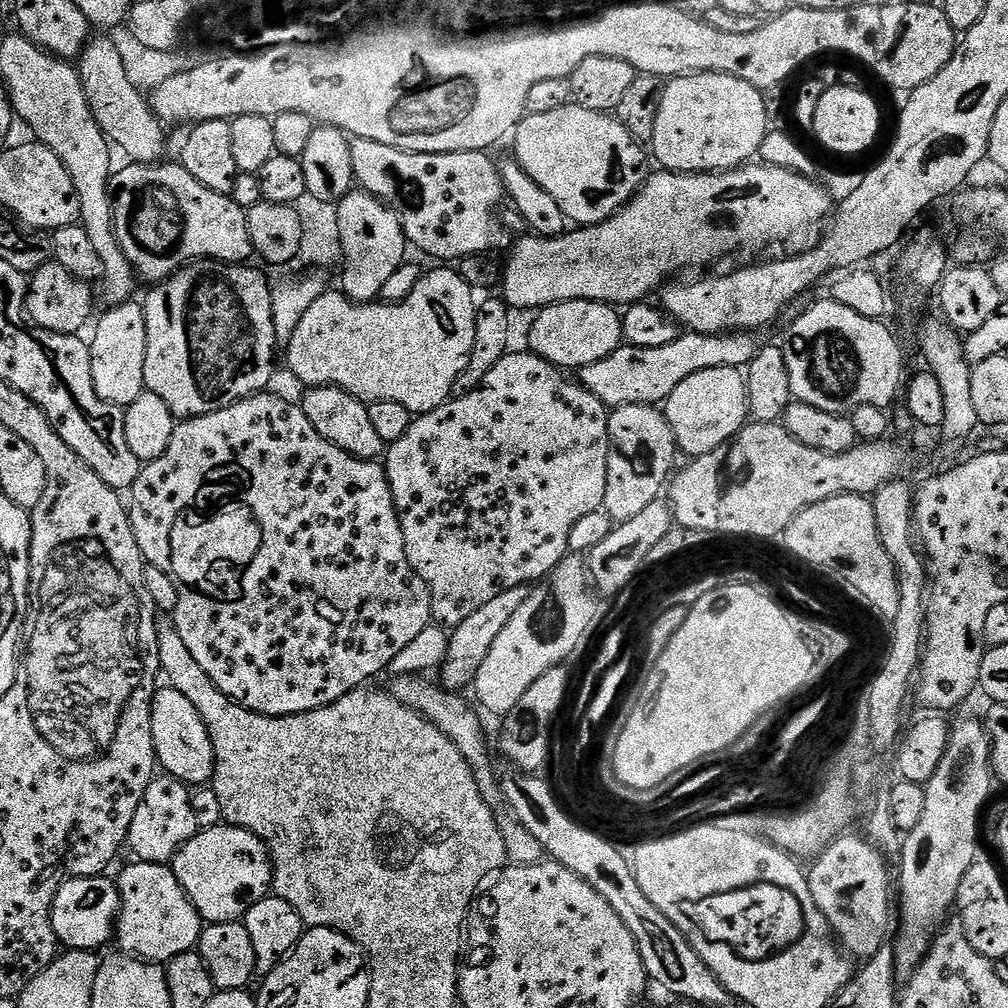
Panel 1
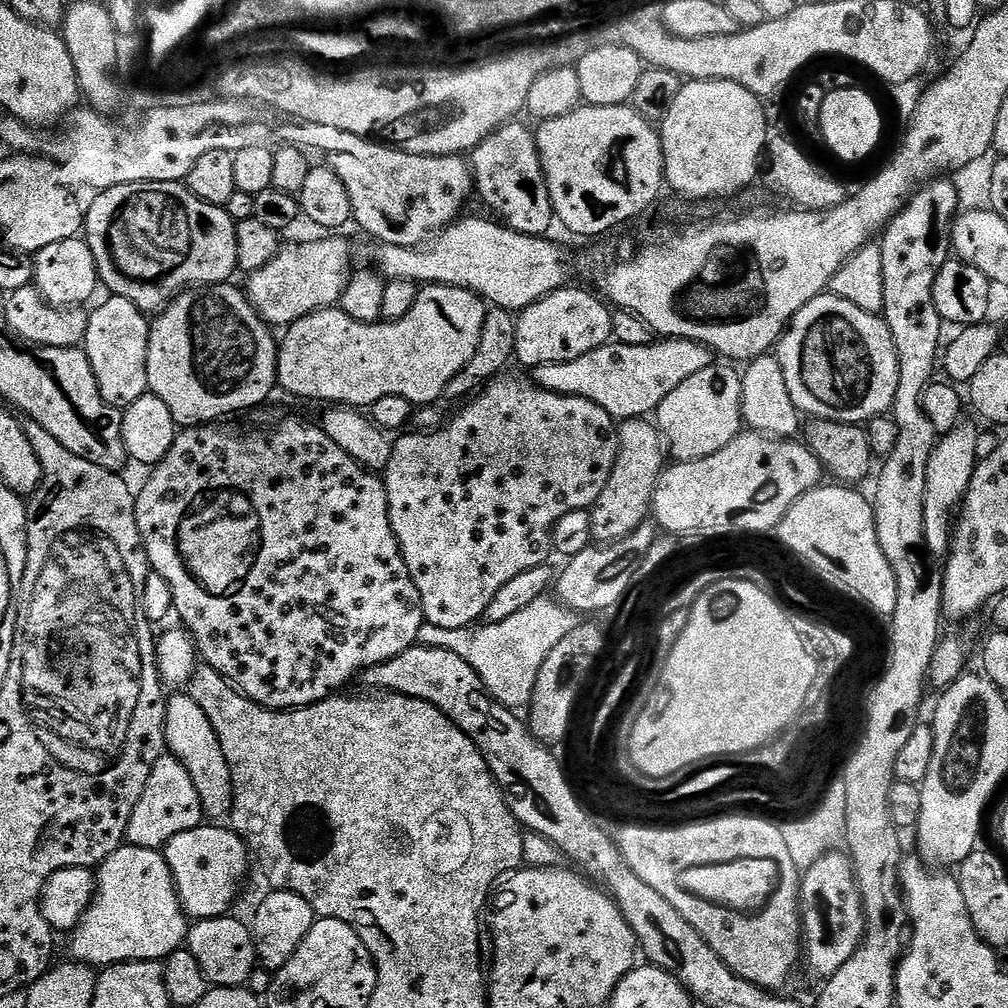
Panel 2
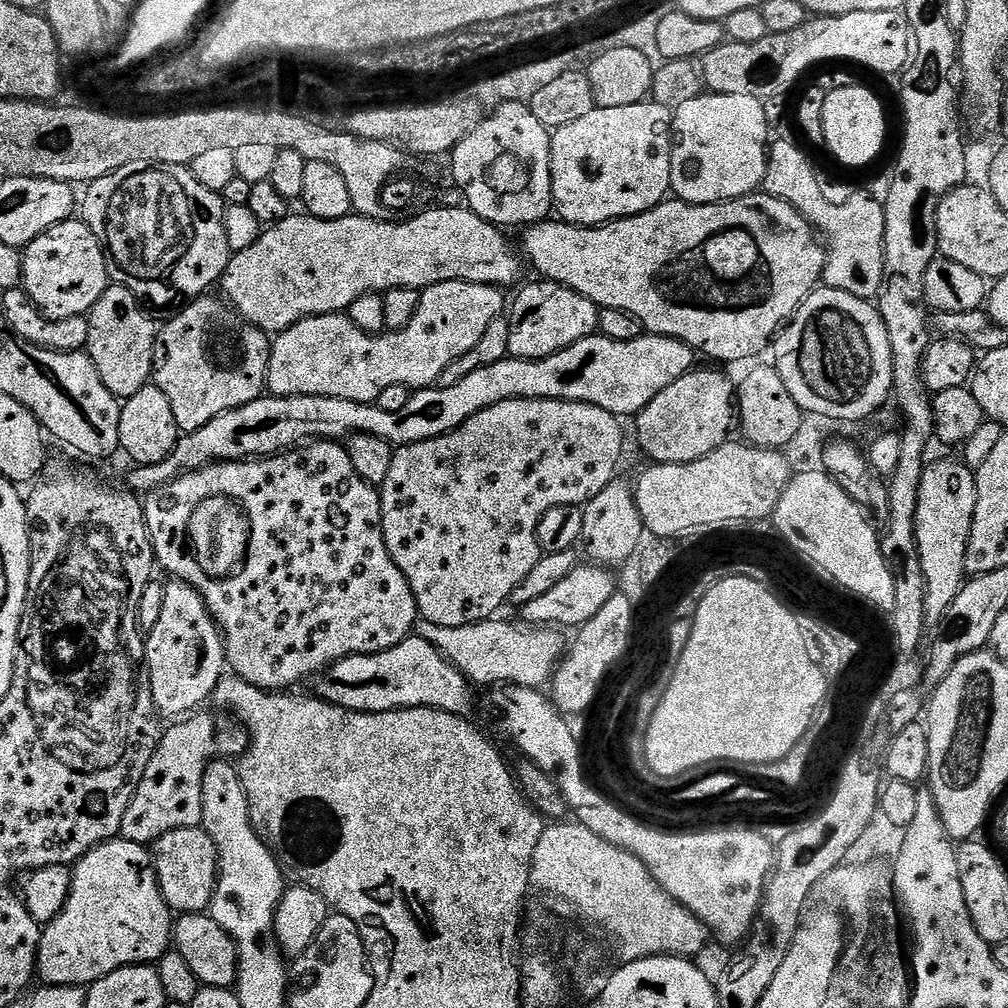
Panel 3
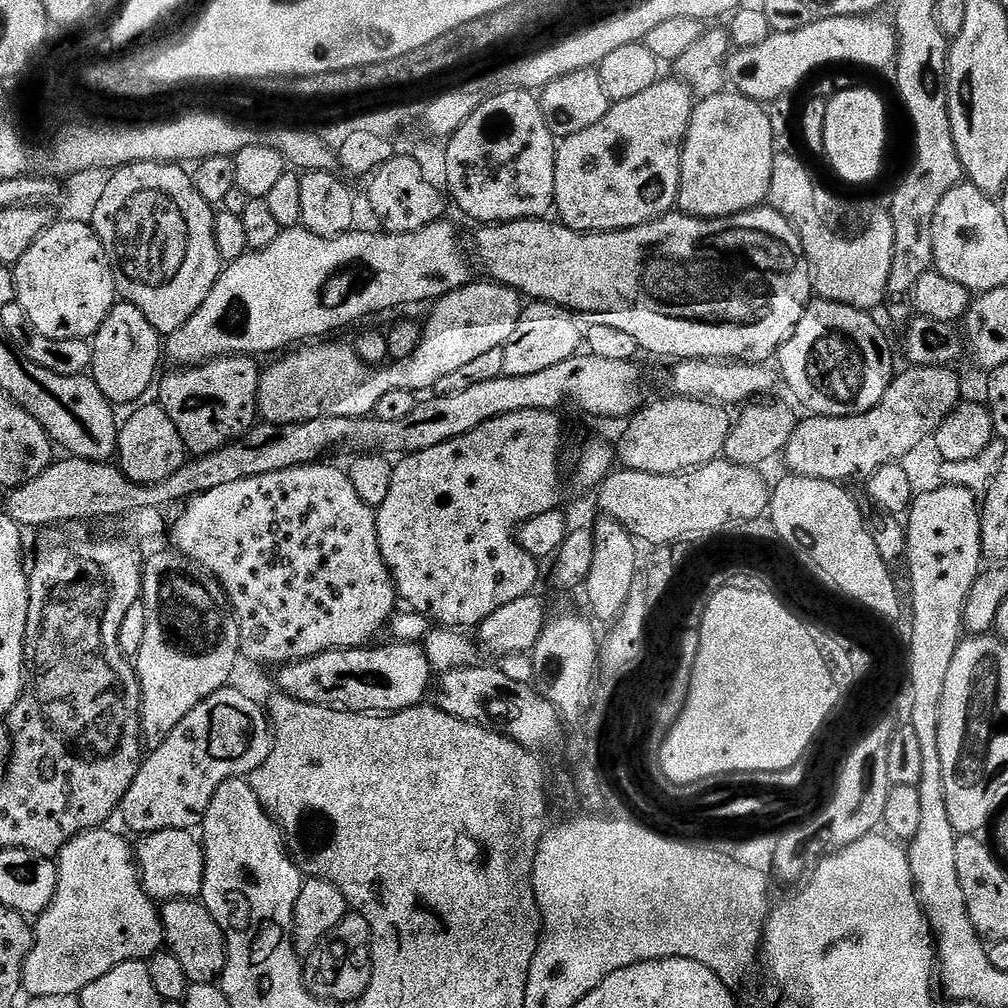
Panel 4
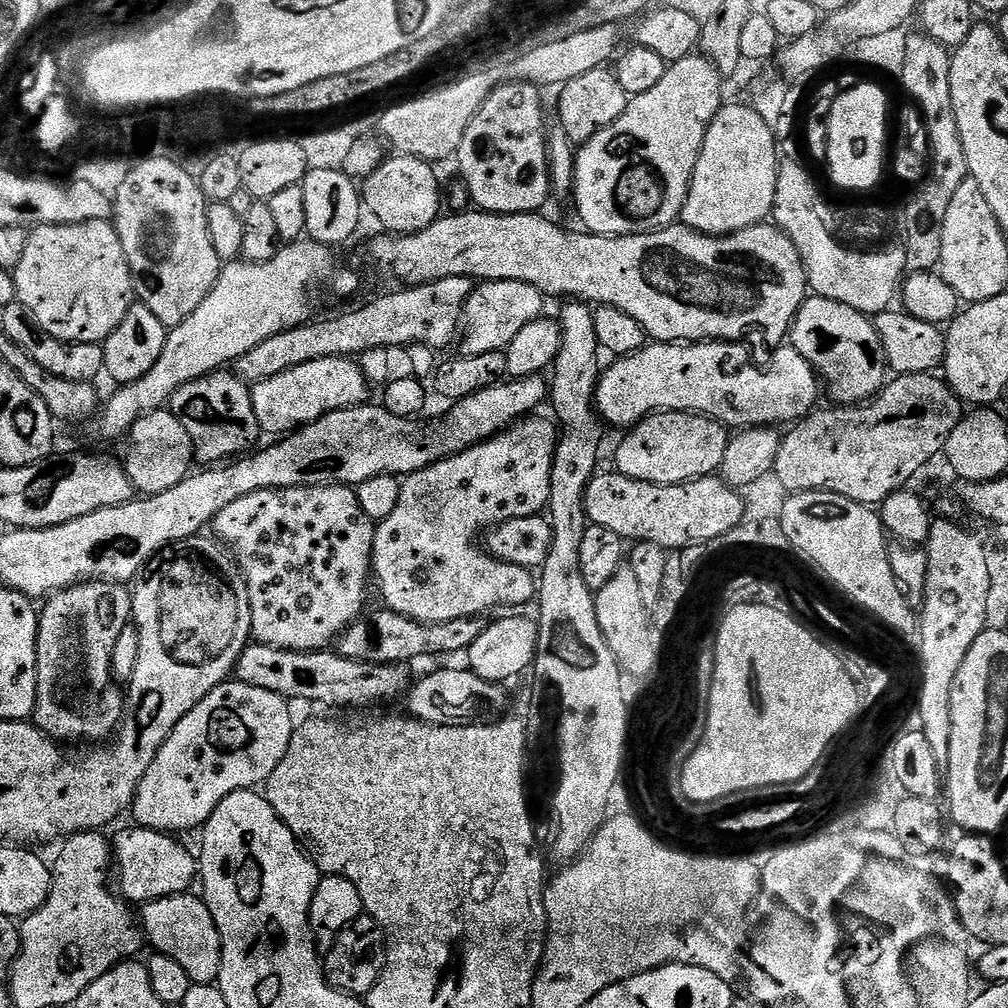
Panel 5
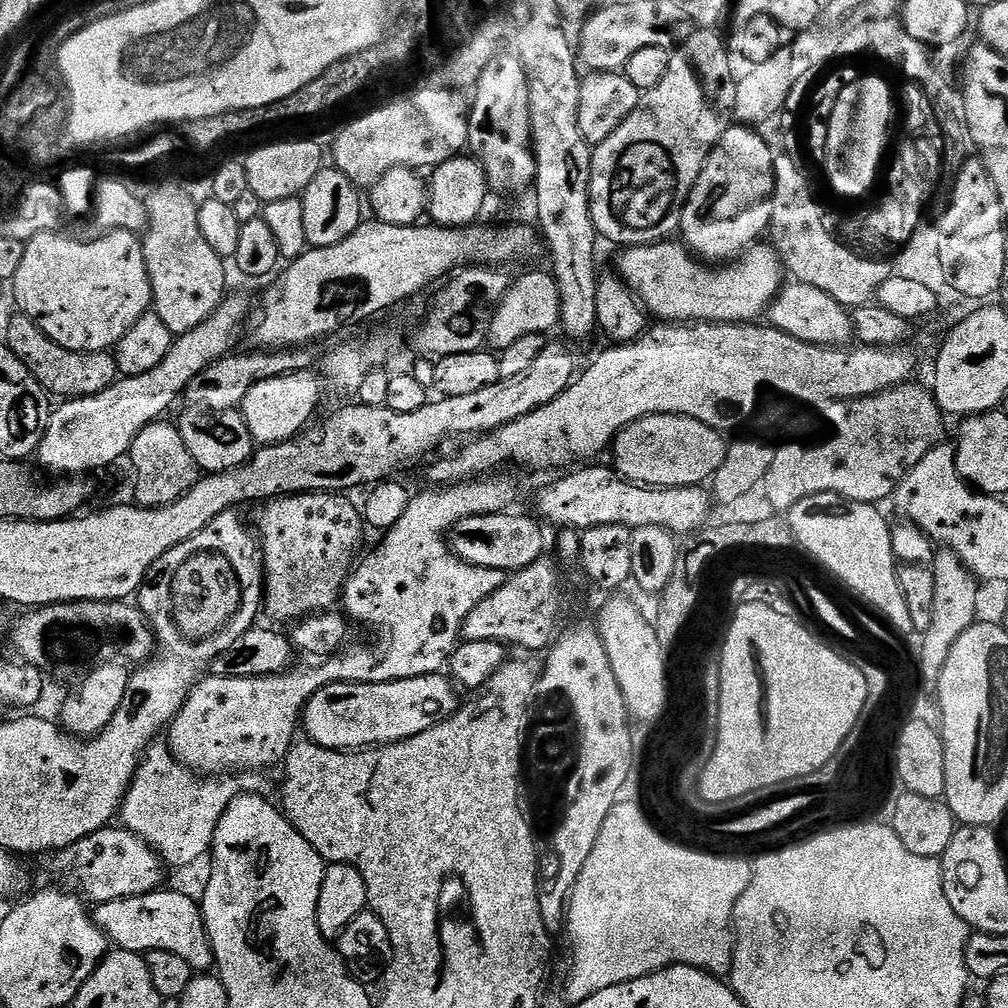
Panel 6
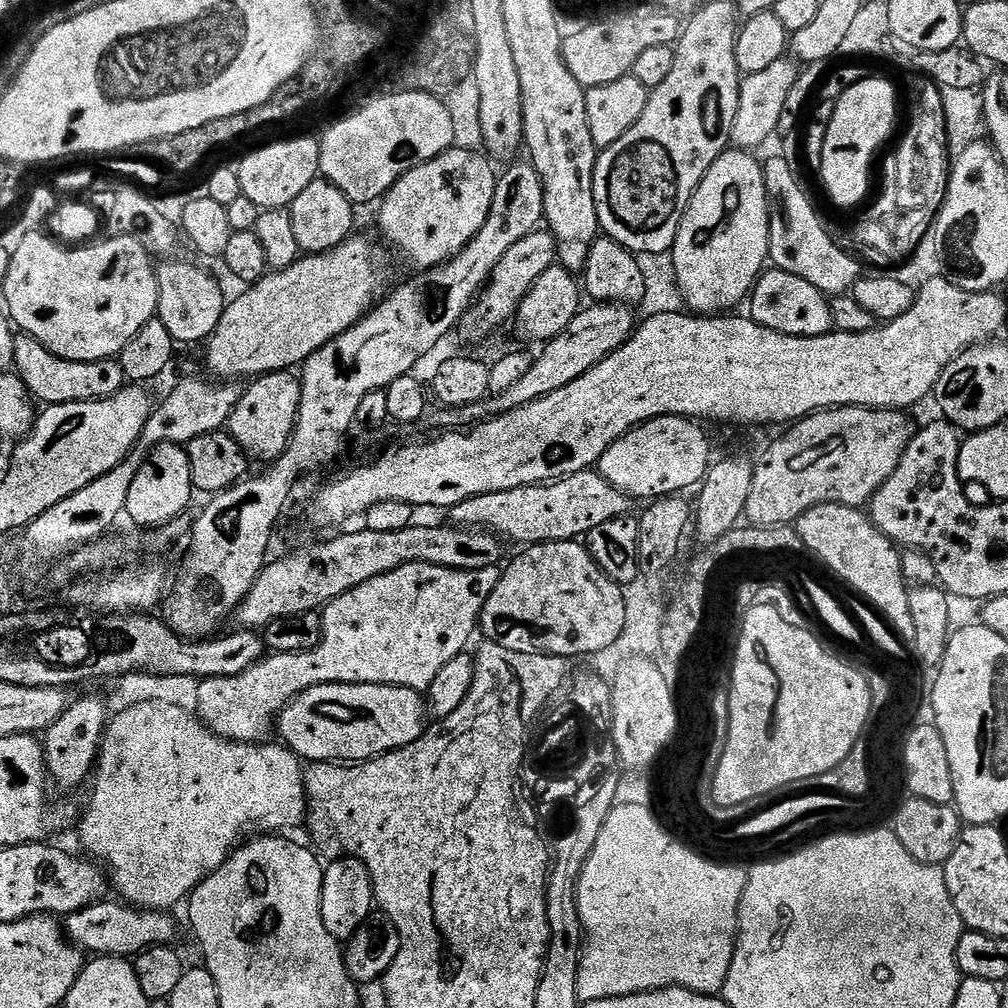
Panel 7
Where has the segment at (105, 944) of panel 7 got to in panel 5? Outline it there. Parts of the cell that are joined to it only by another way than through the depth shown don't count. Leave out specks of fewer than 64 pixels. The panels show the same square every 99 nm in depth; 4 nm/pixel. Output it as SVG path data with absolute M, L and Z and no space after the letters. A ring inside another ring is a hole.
M179 892L176 896L167 896L152 900L143 905L138 912L138 924L145 941L153 944L161 956L174 958L186 974L190 974L193 984L216 984L222 970L222 938L210 914L199 895Z

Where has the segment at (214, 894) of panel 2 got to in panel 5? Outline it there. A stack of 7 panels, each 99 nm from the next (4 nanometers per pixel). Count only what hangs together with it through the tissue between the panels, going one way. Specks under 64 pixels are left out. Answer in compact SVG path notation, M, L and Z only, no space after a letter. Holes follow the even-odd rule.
M139 826L122 829L117 834L116 840L114 836L114 868L115 871L120 871L118 892L125 901L143 906L158 898L188 892L191 884L197 883L197 857L193 853L191 856L187 846L179 844L176 840L179 839L175 835Z

